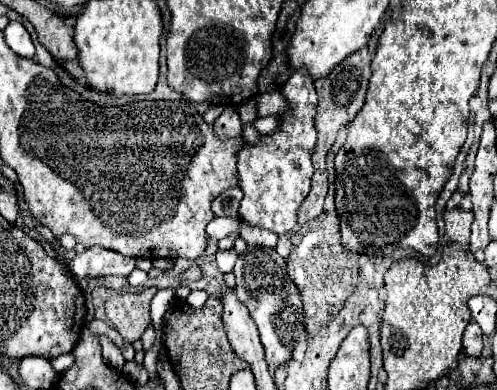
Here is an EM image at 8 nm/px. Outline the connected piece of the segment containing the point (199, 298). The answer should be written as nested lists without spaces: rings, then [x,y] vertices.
[[[192,290],[186,298],[186,303],[194,308],[202,308],[208,299],[208,295],[201,290]]]

